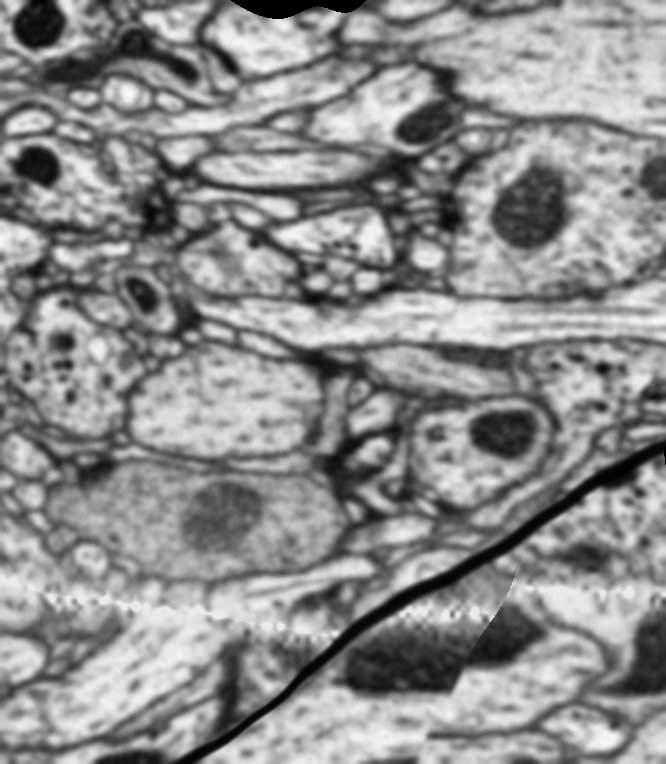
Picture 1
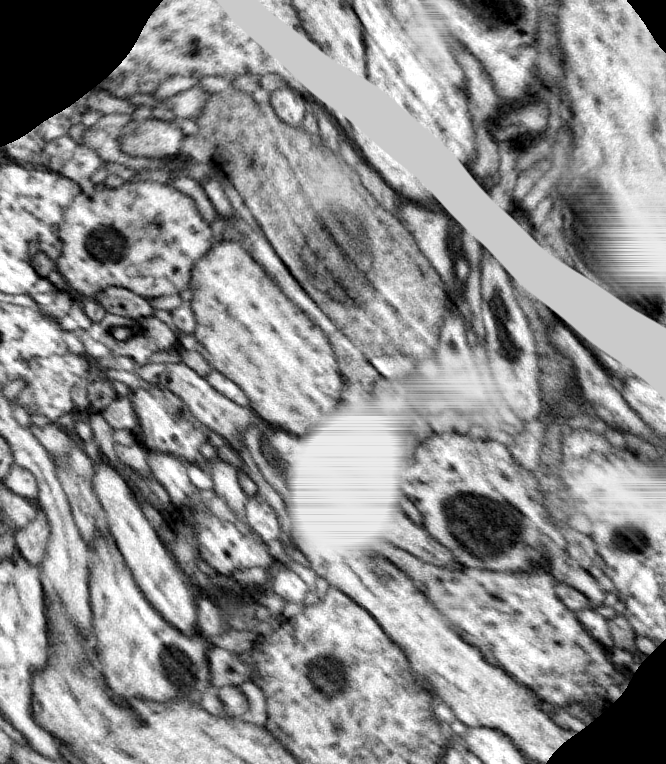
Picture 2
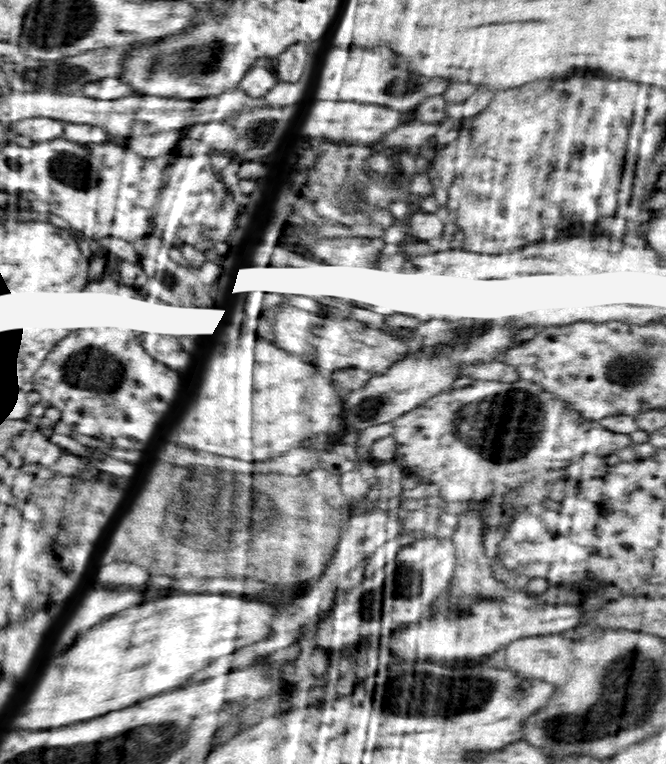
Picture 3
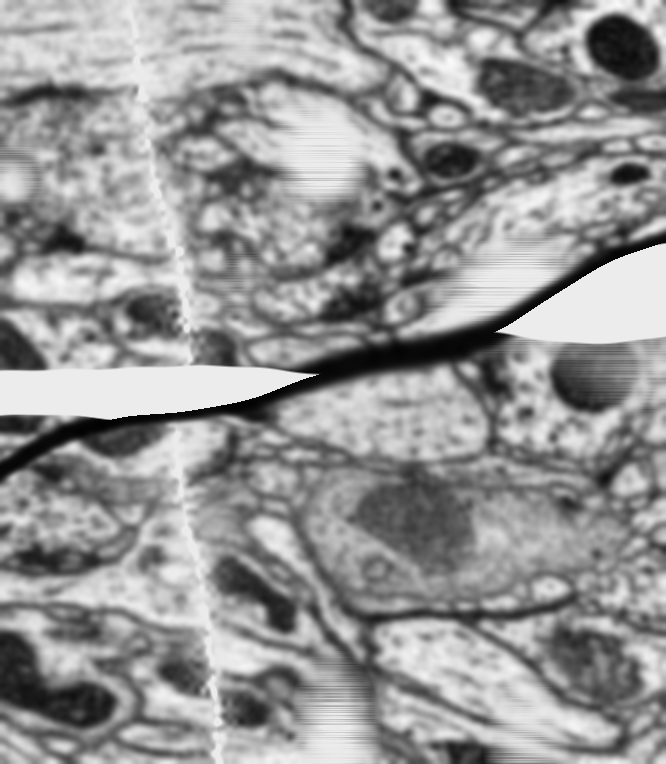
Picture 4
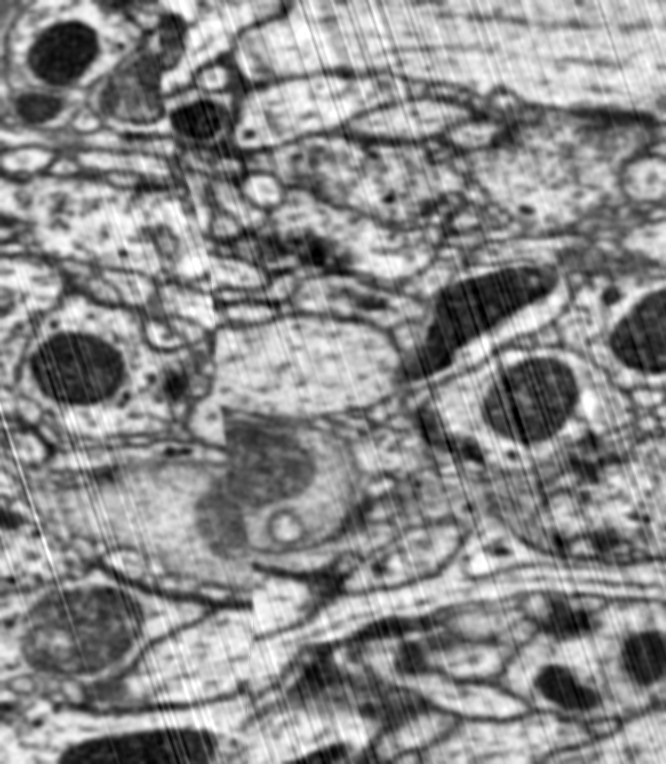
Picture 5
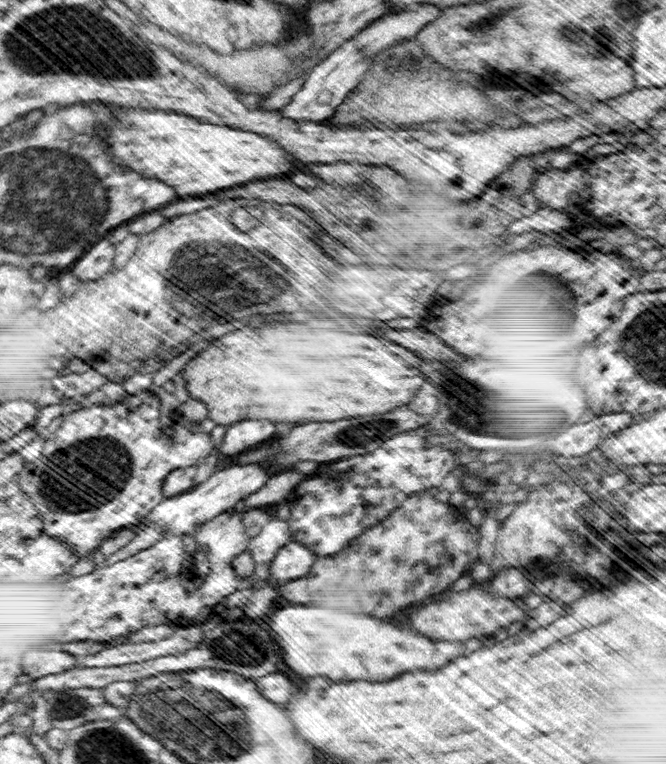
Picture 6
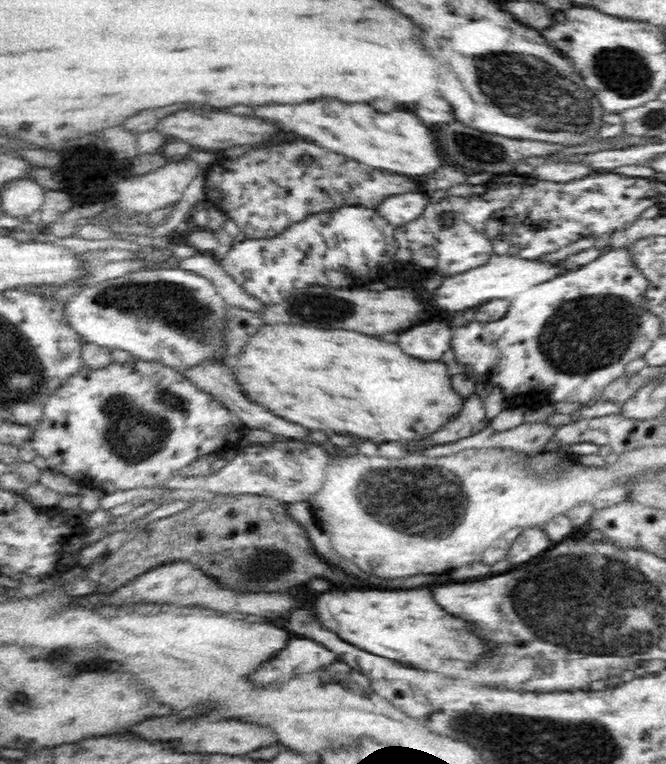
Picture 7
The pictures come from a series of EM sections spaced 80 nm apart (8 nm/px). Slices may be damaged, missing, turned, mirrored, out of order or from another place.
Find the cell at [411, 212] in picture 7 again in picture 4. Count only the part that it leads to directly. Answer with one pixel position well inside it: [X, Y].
[398, 241]

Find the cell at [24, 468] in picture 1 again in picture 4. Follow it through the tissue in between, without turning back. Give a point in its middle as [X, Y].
[631, 478]

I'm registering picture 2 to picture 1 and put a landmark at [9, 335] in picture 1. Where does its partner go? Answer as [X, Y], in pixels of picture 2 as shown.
[61, 218]

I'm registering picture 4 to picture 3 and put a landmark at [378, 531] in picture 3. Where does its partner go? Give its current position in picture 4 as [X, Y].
[259, 524]

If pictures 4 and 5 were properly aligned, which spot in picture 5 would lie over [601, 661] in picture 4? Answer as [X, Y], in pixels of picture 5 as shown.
[74, 628]

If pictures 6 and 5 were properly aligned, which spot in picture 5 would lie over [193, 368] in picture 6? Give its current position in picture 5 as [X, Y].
[212, 430]

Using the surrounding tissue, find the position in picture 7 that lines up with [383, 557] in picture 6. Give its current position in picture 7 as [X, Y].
[306, 190]

